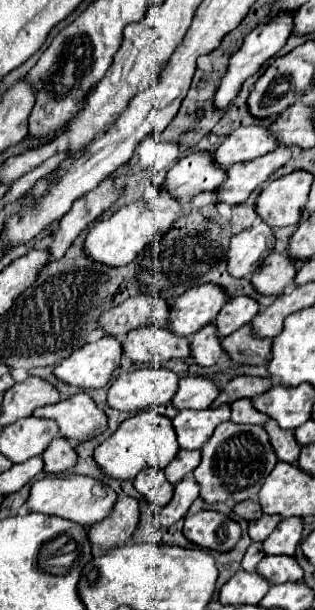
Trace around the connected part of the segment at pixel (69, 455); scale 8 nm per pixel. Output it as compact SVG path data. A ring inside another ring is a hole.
M55 438L47 450L43 452L43 462L45 462L45 472L65 472L67 468L73 468L79 460L79 454L75 446L71 446L69 438Z

